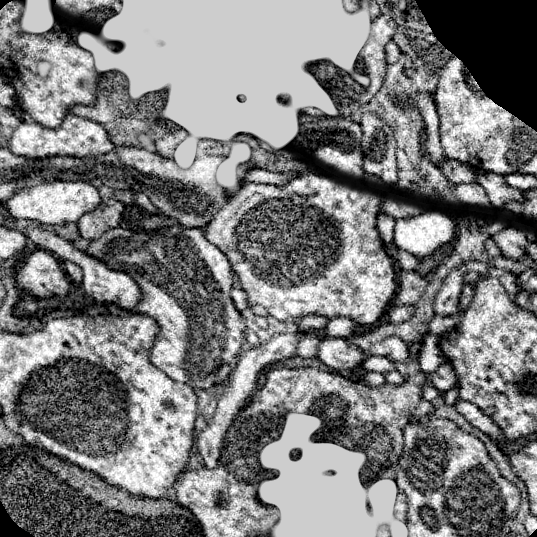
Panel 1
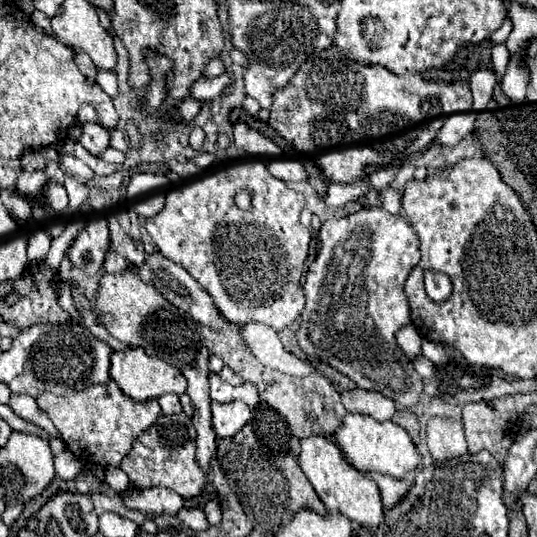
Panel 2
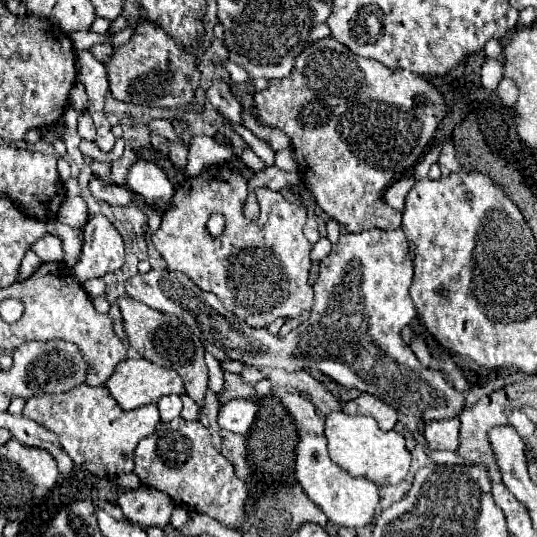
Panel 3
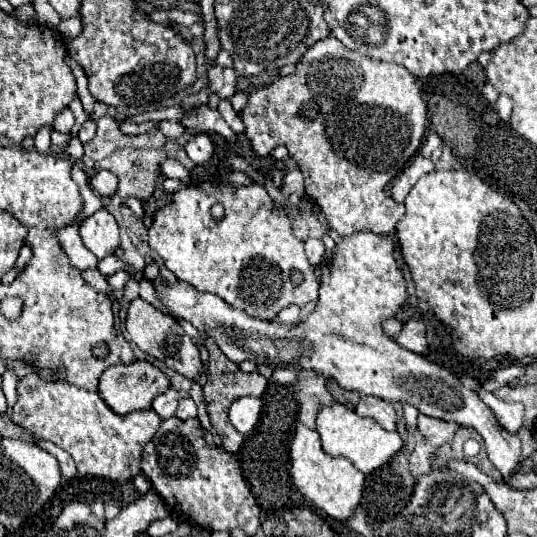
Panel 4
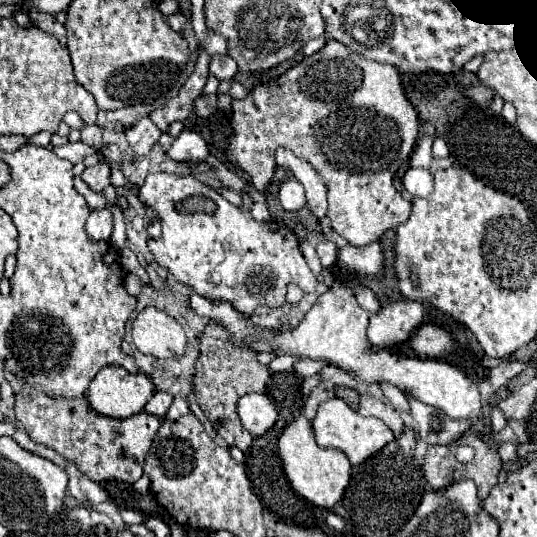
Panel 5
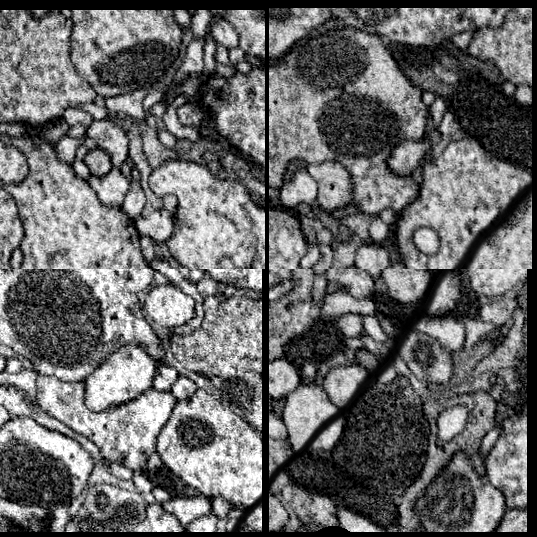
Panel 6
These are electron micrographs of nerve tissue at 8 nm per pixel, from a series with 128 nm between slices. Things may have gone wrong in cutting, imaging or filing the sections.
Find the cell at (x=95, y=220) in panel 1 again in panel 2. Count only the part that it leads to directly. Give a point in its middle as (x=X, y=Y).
(x=380, y=408)

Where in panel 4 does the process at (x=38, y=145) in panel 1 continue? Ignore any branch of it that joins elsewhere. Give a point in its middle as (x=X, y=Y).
(x=331, y=483)

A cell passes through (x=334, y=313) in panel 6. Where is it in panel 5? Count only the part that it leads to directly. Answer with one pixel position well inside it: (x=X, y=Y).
(x=284, y=364)

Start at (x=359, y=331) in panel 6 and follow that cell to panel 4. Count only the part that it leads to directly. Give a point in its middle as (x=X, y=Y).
(x=286, y=376)

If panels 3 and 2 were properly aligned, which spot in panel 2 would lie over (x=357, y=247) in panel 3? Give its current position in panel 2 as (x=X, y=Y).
(x=353, y=235)

